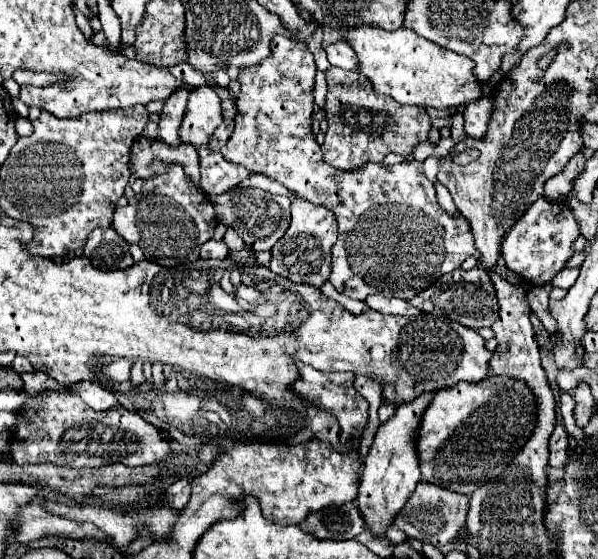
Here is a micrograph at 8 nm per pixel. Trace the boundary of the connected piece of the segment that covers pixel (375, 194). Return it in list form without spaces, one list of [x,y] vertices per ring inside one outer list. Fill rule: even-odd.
[[[275,37],[275,45],[271,49],[273,53],[271,57],[267,57],[267,61],[241,69],[241,95],[237,97],[235,131],[229,137],[227,145],[221,149],[221,155],[227,161],[239,163],[255,173],[273,177],[287,189],[295,191],[299,197],[311,203],[319,203],[335,215],[335,221],[339,225],[339,239],[333,247],[331,259],[329,281],[333,283],[333,287],[339,293],[359,301],[375,293],[409,301],[411,297],[427,289],[427,285],[435,283],[441,275],[461,267],[465,257],[477,257],[479,251],[475,249],[467,219],[455,219],[441,209],[435,197],[435,187],[427,181],[419,161],[405,161],[391,167],[375,163],[365,165],[363,169],[359,169],[359,173],[339,173],[321,159],[321,155],[317,153],[315,135],[311,133],[311,83],[317,71],[313,55],[305,43],[287,37]]]

